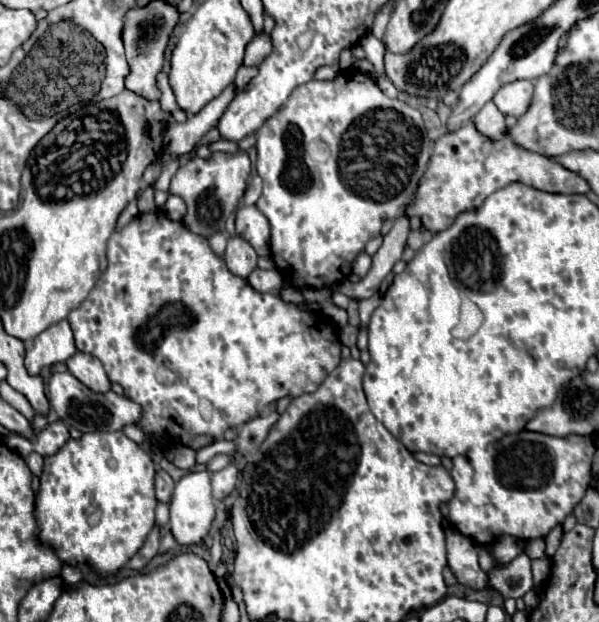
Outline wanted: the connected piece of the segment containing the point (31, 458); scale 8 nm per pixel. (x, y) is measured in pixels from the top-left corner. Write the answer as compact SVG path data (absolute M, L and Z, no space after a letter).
M31 452L31 454L25 458L25 462L27 462L29 470L31 470L35 476L39 476L39 474L41 474L41 468L43 468L43 456L41 456L41 454Z

